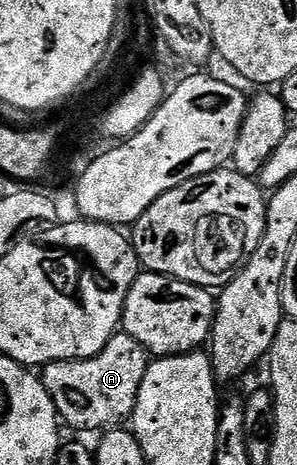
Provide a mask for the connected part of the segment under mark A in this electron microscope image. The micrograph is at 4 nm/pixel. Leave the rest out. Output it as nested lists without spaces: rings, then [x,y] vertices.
[[[119,332],[91,358],[69,358],[67,362],[49,362],[41,367],[40,377],[52,404],[56,404],[58,417],[74,430],[105,432],[118,428],[125,420],[133,419],[140,384],[152,361],[151,355],[132,336]]]

